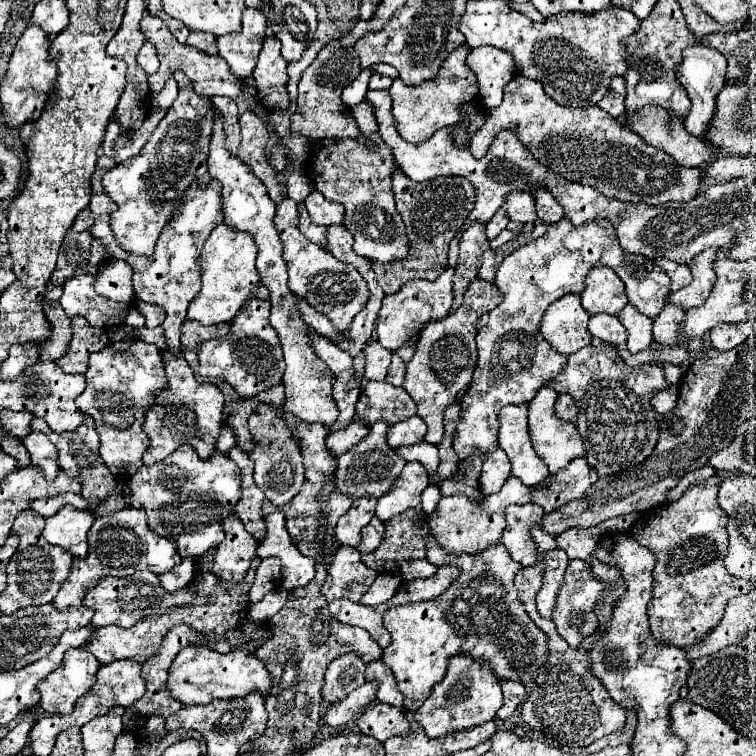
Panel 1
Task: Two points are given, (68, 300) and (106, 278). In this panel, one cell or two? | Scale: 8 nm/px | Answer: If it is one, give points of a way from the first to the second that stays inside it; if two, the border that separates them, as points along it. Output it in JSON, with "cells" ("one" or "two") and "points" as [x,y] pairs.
{"cells":"two","points":[[96,275],[94,290],[102,297],[109,298],[109,300],[114,302],[124,302],[126,305],[132,305],[133,302],[137,302]]}

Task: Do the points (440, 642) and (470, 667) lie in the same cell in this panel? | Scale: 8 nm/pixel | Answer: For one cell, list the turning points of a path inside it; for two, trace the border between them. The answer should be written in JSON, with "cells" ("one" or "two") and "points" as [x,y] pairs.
{"cells":"two","points":[[433,688],[435,684],[441,682],[445,677],[449,660],[455,654],[468,654],[470,657],[482,658],[490,662],[495,676],[502,681]]}

